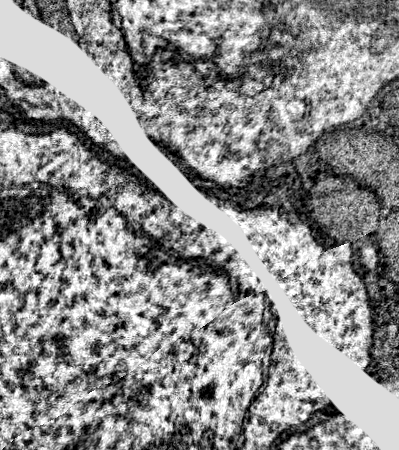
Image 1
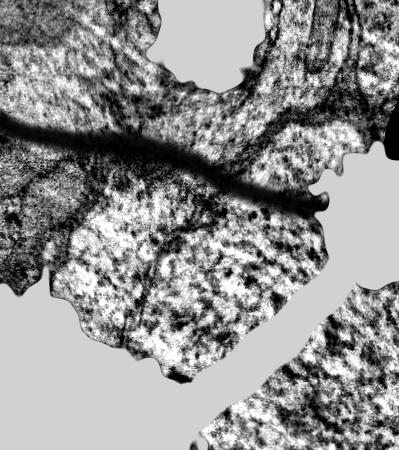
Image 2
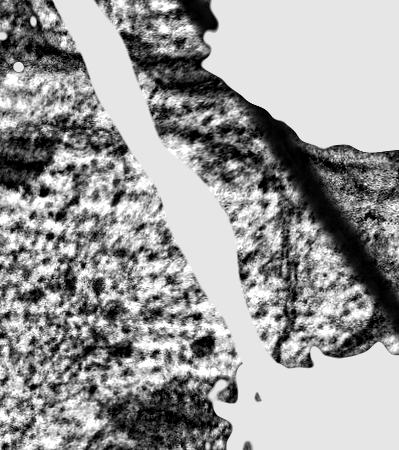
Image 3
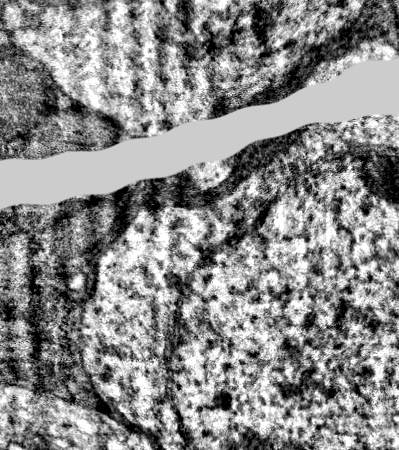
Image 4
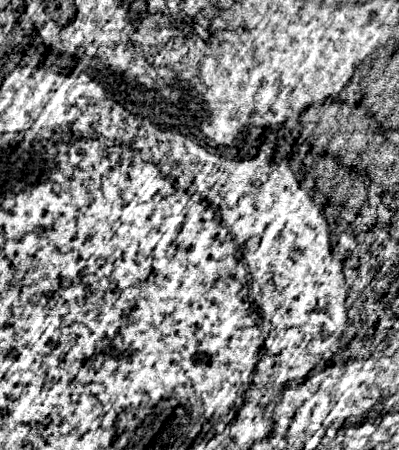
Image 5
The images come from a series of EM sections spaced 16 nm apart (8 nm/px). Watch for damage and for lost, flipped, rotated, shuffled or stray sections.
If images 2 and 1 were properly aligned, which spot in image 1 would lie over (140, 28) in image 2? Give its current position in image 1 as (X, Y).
(240, 4)

